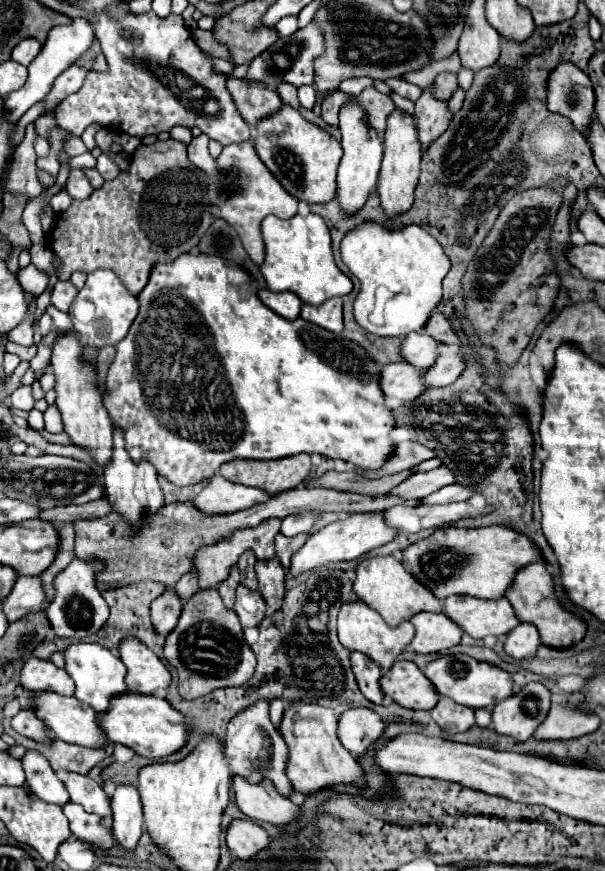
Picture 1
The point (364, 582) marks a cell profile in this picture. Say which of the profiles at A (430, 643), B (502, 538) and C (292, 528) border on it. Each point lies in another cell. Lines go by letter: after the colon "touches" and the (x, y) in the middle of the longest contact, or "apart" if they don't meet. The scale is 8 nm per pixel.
A: touches (427, 611)
B: touches (418, 580)
C: apart

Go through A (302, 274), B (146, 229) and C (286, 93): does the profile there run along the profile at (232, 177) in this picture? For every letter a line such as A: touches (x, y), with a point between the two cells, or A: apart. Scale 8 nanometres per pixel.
A: touches (261, 230)
B: touches (203, 171)
C: apart

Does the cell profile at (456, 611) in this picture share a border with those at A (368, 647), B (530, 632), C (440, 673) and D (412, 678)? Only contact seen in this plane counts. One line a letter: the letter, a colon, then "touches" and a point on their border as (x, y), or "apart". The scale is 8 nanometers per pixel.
A: apart
B: touches (512, 629)
C: apart
D: apart

